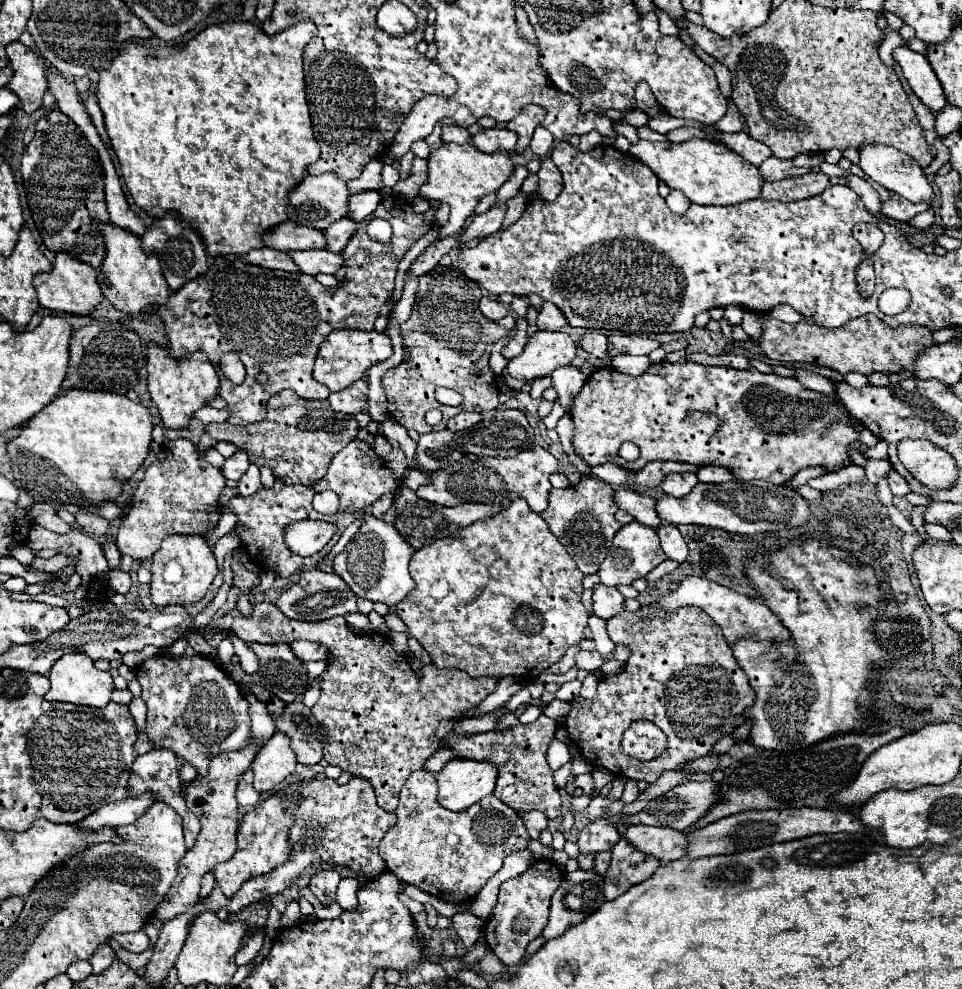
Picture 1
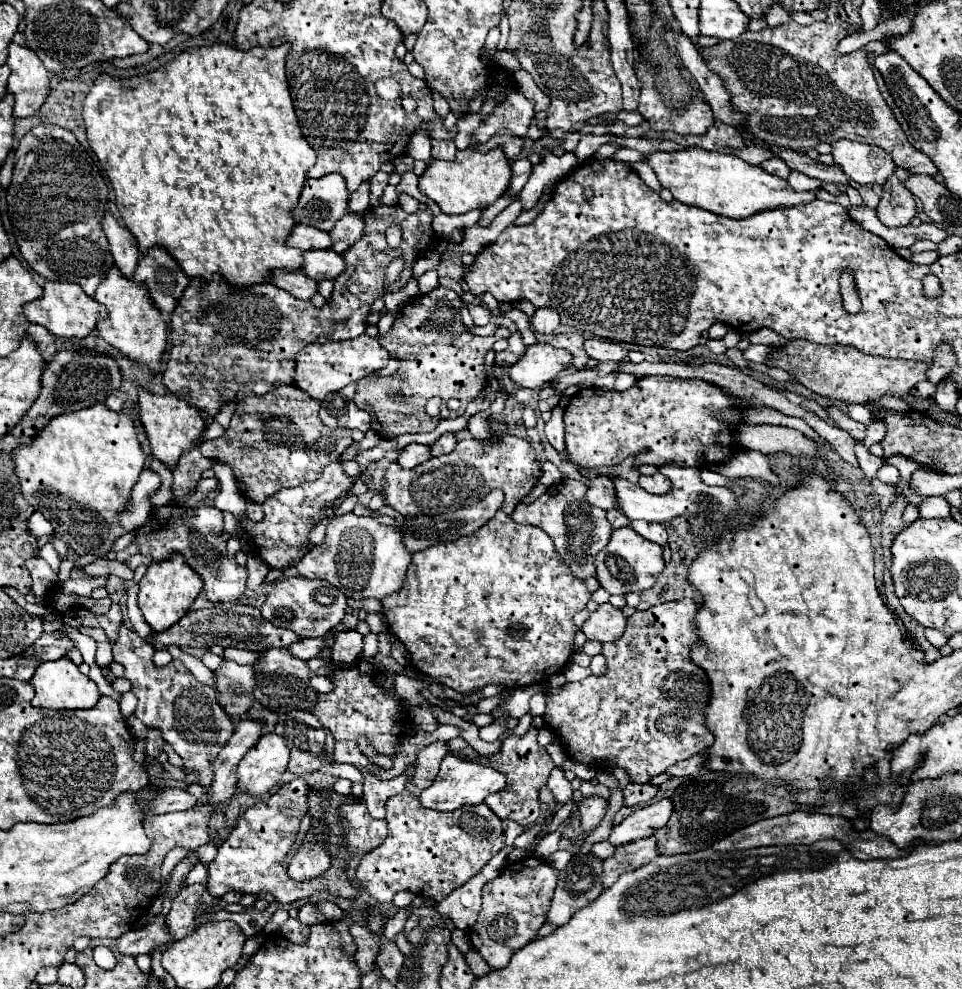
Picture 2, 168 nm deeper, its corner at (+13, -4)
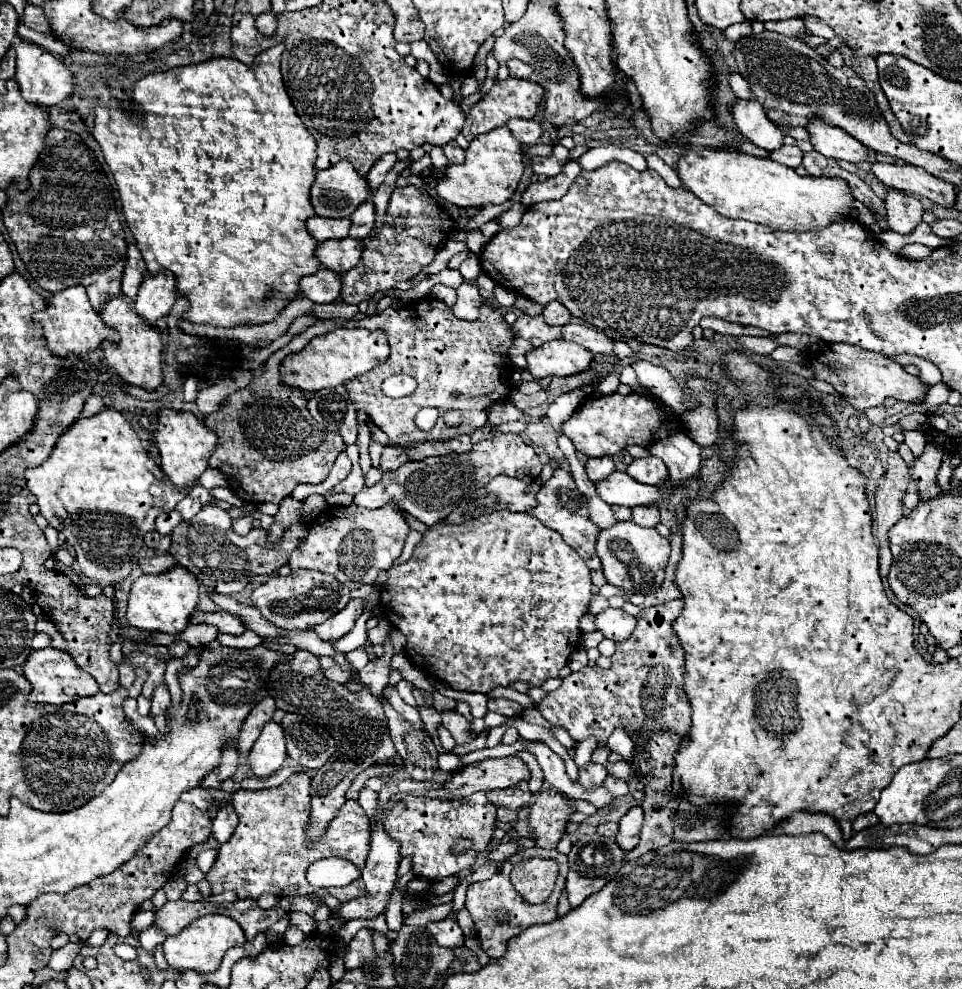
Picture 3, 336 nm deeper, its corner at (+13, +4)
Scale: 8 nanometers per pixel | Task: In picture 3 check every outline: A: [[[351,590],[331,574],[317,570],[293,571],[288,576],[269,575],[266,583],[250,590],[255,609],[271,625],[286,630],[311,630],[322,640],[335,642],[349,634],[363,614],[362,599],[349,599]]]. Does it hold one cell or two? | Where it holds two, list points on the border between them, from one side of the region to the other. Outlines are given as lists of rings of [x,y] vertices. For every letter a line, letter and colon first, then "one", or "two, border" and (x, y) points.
A: two, border (349, 599), (346, 605), (336, 613), (309, 629)

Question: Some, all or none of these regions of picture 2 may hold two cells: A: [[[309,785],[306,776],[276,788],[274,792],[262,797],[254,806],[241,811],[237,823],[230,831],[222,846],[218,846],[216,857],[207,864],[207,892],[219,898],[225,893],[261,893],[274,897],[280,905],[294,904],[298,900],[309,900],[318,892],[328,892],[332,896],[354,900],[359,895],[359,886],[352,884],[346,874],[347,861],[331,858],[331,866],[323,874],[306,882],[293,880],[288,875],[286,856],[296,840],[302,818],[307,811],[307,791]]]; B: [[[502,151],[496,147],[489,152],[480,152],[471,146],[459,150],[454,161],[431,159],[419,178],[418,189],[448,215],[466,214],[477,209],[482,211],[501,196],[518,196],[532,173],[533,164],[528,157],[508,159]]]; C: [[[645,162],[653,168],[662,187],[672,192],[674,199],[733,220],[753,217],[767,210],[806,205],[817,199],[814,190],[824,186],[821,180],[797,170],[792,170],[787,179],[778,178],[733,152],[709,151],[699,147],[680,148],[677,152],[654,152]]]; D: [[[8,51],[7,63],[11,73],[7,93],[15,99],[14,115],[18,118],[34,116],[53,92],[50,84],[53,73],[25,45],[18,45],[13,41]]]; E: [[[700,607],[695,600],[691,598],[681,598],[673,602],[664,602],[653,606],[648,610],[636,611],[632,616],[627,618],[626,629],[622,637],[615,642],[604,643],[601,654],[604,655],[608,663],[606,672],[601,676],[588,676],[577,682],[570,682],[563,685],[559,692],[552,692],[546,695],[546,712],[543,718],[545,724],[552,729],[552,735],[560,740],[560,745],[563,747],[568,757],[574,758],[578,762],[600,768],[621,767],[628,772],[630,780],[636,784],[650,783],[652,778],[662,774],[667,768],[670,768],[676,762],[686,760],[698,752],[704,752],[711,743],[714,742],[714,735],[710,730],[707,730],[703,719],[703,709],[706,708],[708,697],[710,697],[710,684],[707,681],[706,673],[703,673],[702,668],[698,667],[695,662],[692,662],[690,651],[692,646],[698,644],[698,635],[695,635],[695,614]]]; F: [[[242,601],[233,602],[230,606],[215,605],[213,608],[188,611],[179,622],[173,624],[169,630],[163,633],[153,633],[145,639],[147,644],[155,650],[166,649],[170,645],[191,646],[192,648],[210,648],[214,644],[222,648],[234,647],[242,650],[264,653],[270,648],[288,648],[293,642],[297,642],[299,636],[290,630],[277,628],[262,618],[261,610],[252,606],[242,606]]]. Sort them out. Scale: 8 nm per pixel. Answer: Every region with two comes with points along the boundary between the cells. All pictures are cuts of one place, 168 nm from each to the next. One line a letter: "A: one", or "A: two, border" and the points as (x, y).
A: one
B: two, border (512, 160), (510, 163), (510, 183), (505, 194)
C: two, border (786, 179), (787, 183), (797, 191), (810, 190), (813, 192)
D: one
E: one
F: one

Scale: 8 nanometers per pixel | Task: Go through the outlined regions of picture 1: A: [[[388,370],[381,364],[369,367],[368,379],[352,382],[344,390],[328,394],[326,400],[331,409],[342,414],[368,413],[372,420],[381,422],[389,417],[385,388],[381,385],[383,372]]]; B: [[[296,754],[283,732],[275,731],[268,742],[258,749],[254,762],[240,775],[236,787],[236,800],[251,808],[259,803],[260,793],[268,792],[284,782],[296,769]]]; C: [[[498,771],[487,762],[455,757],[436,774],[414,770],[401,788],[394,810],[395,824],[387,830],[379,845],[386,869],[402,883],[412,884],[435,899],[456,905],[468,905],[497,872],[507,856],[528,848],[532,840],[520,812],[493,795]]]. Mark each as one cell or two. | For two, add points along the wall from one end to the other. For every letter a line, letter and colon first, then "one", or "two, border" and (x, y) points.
A: two, border (367, 380), (367, 397), (368, 413)
B: two, border (250, 766), (253, 774), (252, 786), (259, 793)
C: two, border (435, 774), (436, 800), (453, 811), (465, 809), (482, 797), (492, 795)

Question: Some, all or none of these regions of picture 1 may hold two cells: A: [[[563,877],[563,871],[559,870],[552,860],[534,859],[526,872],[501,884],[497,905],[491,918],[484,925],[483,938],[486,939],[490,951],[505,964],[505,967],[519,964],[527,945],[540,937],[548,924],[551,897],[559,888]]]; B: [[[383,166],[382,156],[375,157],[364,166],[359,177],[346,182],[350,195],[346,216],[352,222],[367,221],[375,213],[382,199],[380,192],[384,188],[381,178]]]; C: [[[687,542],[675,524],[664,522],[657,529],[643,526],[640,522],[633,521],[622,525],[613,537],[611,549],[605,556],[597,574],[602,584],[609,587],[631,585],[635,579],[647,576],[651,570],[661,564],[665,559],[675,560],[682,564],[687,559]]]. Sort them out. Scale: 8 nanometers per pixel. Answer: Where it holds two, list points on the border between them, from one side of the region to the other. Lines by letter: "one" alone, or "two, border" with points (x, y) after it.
A: one
B: two, border (380, 191), (371, 189), (350, 195)
C: two, border (656, 529), (660, 549), (666, 558)

